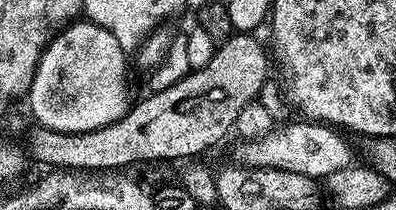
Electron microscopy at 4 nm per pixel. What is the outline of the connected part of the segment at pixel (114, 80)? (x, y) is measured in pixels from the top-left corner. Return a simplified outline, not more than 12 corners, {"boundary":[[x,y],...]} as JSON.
{"boundary":[[88,18],[45,47],[27,93],[42,128],[129,111],[127,54]]}

